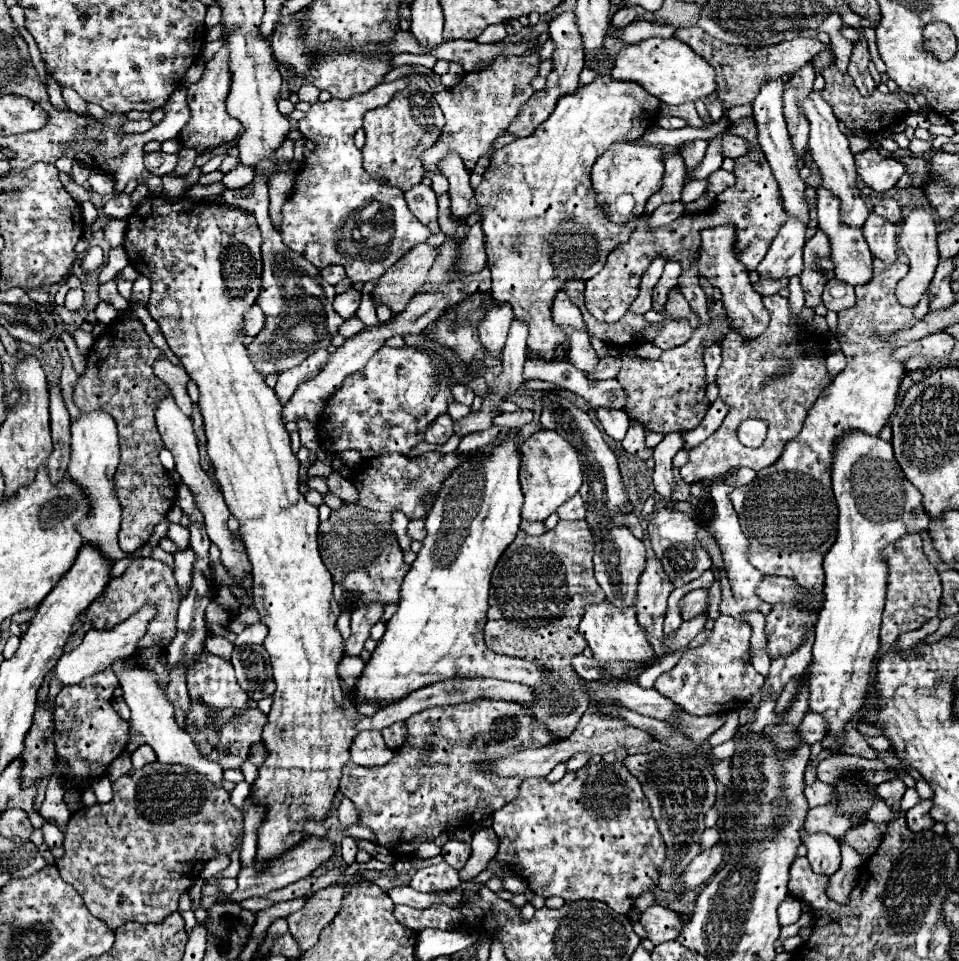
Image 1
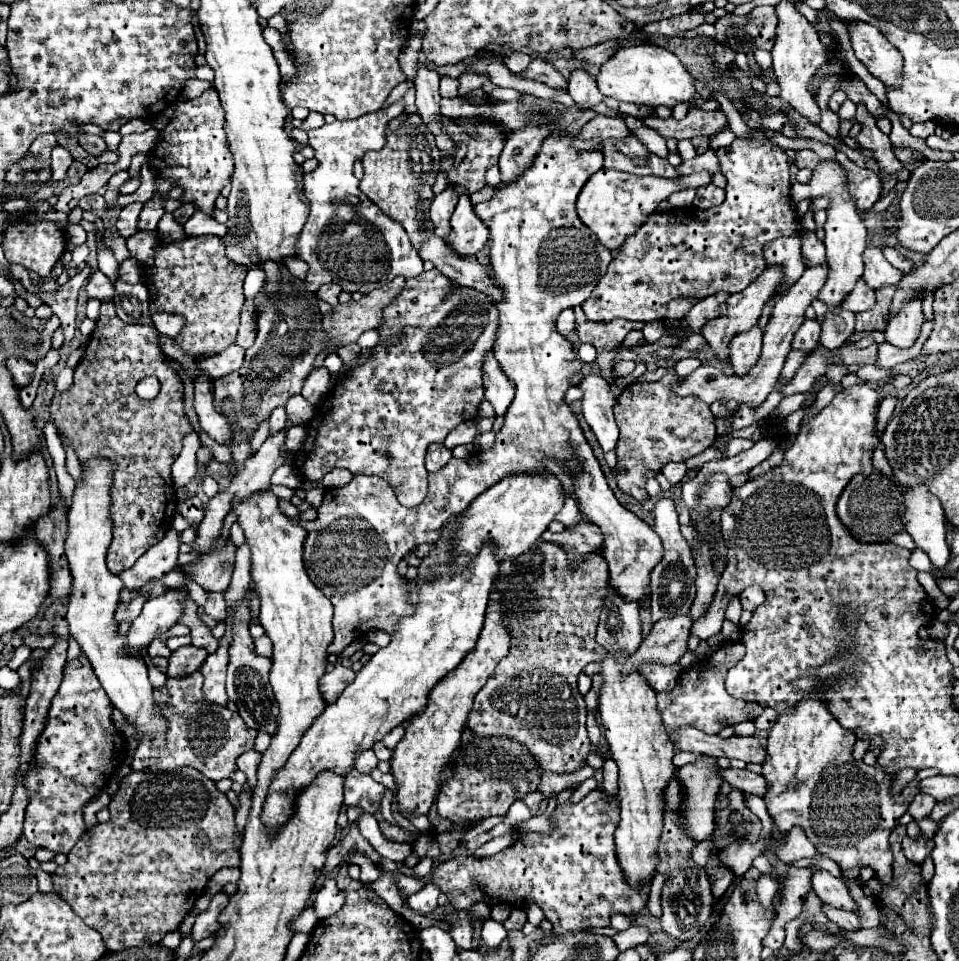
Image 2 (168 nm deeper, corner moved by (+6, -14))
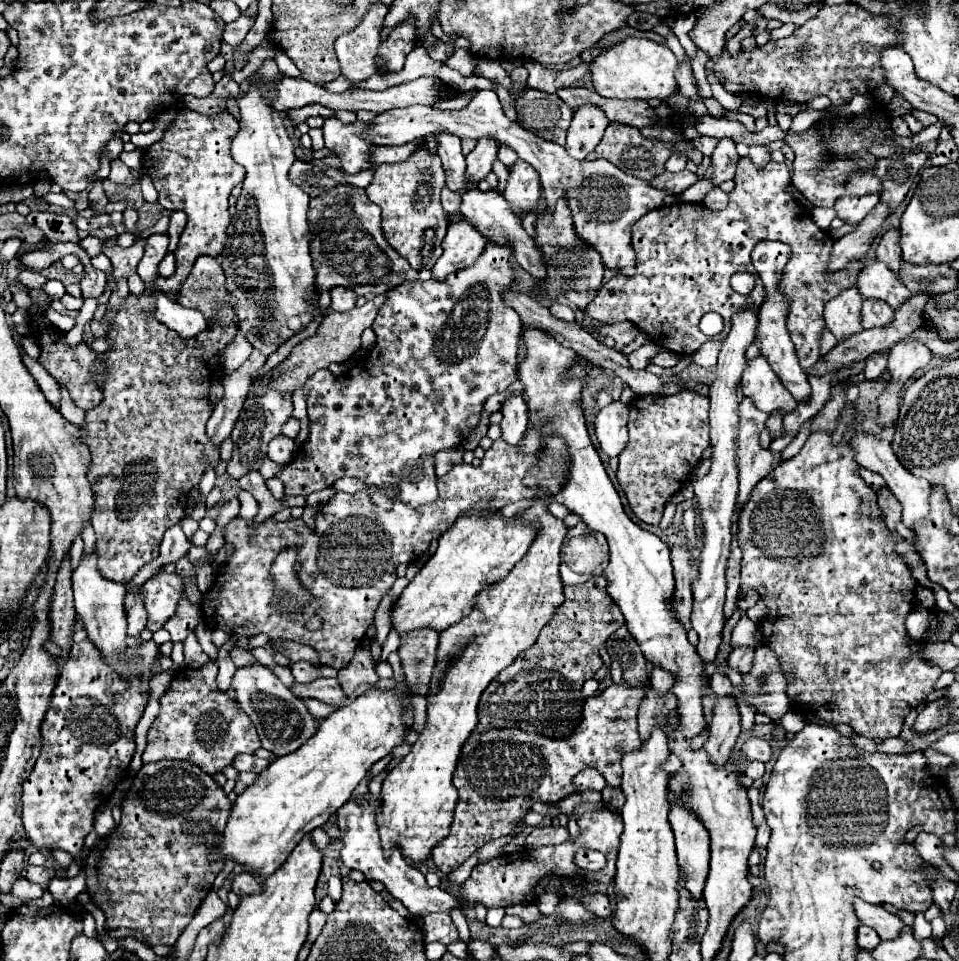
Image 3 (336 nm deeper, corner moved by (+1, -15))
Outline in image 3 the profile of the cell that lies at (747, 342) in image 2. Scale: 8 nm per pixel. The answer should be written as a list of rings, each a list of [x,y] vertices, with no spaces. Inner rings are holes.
[[[763,355],[747,361],[747,367],[741,377],[741,389],[745,397],[751,397],[755,405],[761,411],[767,411],[769,415],[777,409],[789,413],[797,405],[793,395],[783,387],[779,377],[771,371],[771,365],[767,363],[767,359],[763,359]]]

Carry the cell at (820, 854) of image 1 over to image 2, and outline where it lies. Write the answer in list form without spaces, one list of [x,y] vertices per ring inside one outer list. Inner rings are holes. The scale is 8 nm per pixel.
[[[824,870],[822,872],[814,872],[812,888],[820,896],[820,900],[824,904],[828,904],[828,906],[844,908],[844,910],[850,910],[850,912],[858,910],[858,904],[850,896],[848,886],[840,878],[834,878],[830,872],[824,872]]]

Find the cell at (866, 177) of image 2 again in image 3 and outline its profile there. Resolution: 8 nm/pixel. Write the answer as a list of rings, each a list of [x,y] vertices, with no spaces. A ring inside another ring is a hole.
[[[875,193],[861,195],[861,197],[845,195],[835,203],[835,211],[837,211],[837,217],[841,217],[845,223],[857,223],[857,221],[863,221],[877,203],[879,203],[879,195]]]

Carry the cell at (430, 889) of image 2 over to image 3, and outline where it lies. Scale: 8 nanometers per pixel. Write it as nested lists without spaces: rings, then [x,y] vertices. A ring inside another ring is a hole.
[[[431,913],[423,917],[425,925],[423,925],[425,943],[439,942],[445,945],[459,941],[459,931],[455,929],[455,925],[447,913]]]

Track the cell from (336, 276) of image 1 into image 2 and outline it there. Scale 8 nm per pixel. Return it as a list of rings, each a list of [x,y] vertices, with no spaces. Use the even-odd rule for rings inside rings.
[[[324,284],[324,286],[316,292],[316,296],[318,296],[320,300],[328,302],[328,304],[334,308],[334,306],[338,306],[338,296],[340,296],[340,292],[342,292],[342,288],[340,288],[340,286],[334,286],[334,284]]]

